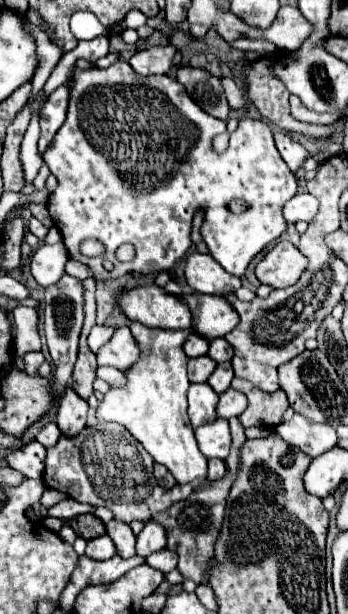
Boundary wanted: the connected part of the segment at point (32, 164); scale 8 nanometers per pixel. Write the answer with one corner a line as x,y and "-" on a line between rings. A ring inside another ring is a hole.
33,114
30,125
28,125
28,131
24,135
24,141
22,141
22,151
20,151
20,157
22,157
22,169
24,169
24,179
26,183
32,183
34,177
38,175
40,167
42,167
42,157
38,155
38,135
40,135
40,127
38,127
38,114

